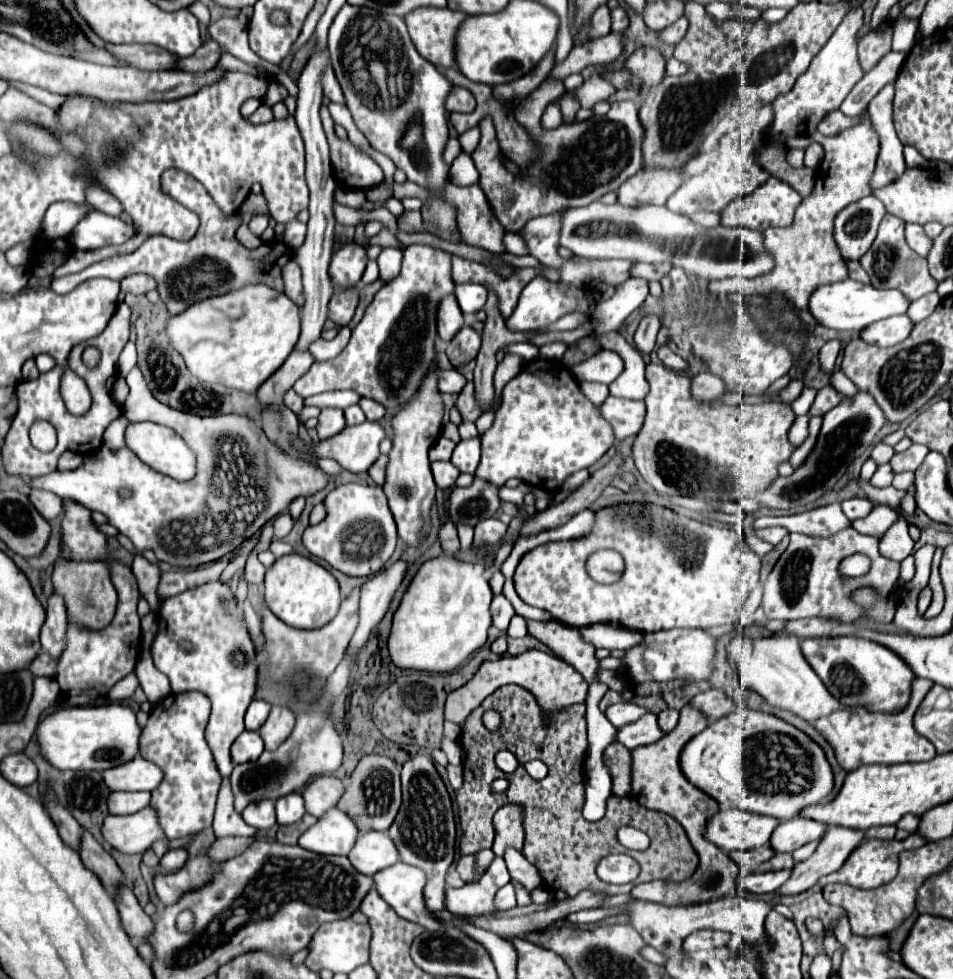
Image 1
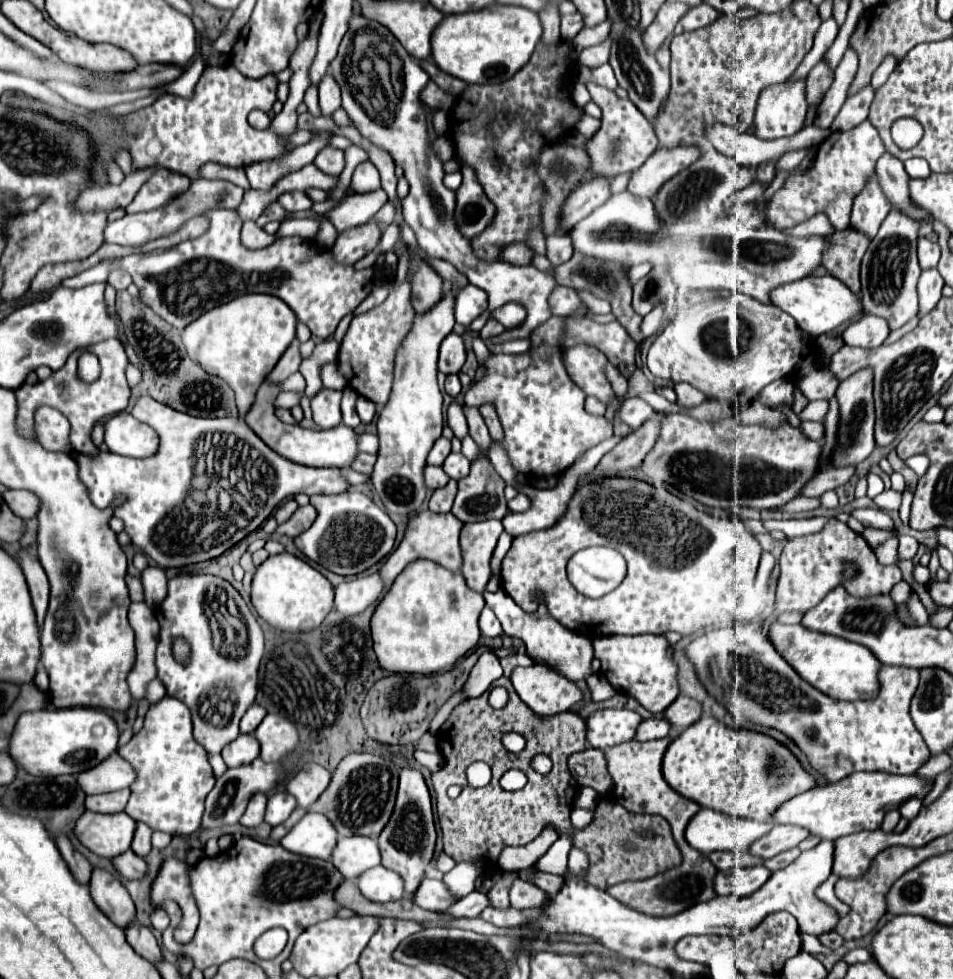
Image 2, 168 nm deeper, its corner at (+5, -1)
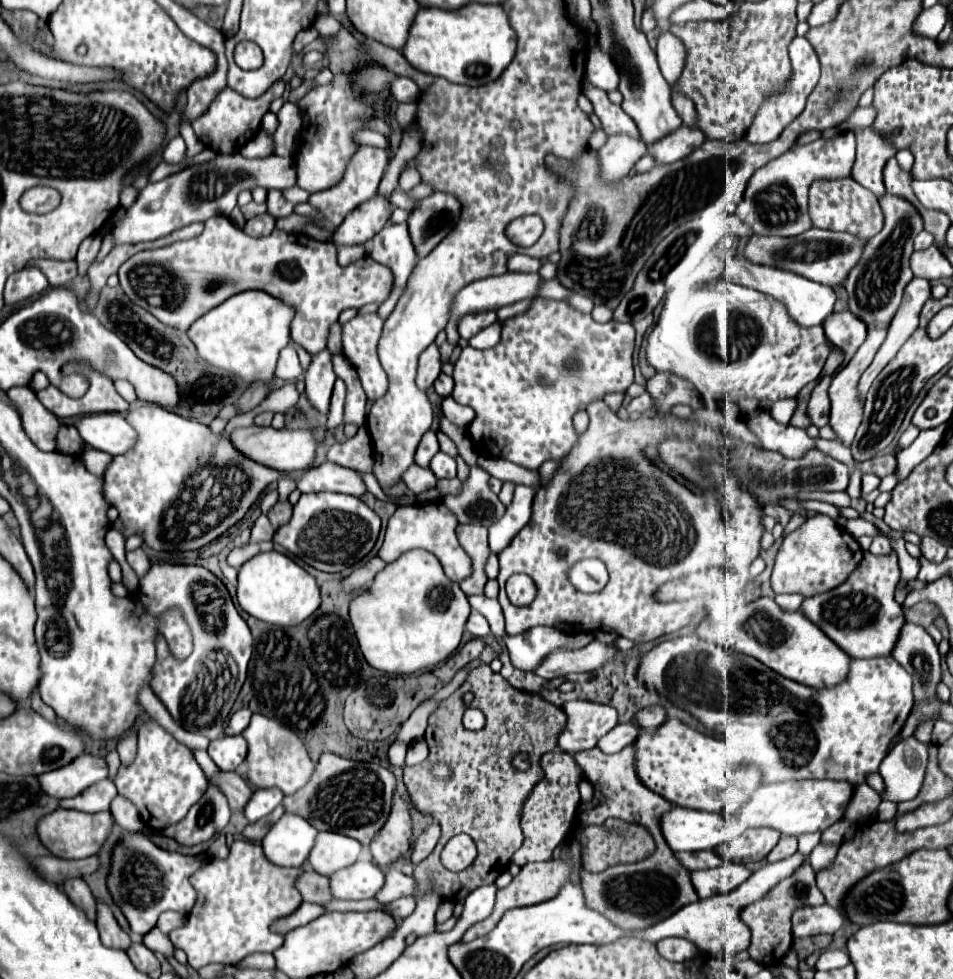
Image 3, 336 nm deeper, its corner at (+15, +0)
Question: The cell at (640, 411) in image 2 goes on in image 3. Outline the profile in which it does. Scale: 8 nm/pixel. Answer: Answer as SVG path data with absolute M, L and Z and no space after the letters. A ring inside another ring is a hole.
M644 392L642 396L638 396L638 398L632 398L630 400L630 404L626 406L626 410L628 410L628 414L632 414L632 412L646 412L646 410L650 410L650 406L652 406L652 398L648 396L648 392Z

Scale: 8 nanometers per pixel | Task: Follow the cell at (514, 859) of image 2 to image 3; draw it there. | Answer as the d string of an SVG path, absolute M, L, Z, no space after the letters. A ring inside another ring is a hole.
M560 748L552 750L546 756L542 756L542 768L544 768L546 778L532 790L530 800L526 800L524 804L524 812L522 812L524 844L512 854L512 862L516 866L524 866L528 862L538 862L538 860L550 860L552 850L558 844L562 844L568 832L572 830L574 814L580 804L578 784L584 780L584 774L572 754Z

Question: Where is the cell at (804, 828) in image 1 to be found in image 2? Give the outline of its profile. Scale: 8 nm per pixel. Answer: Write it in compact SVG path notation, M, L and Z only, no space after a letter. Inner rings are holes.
M776 825L766 835L762 835L758 841L754 841L748 847L748 851L760 859L770 859L782 851L796 847L808 835L810 833L806 829L800 829L796 825Z

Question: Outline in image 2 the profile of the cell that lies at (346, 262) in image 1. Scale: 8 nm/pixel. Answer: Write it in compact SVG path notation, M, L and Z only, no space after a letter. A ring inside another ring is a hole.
M370 219L364 225L340 233L332 247L332 255L336 261L344 265L354 265L358 259L362 259L366 253L378 247L380 237L382 237L382 229L374 219Z

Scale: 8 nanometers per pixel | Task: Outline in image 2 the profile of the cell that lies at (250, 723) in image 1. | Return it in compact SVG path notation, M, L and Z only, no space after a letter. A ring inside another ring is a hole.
M252 705L240 721L240 733L254 733L254 729L262 723L262 717L266 717L266 709L262 709L260 705Z

